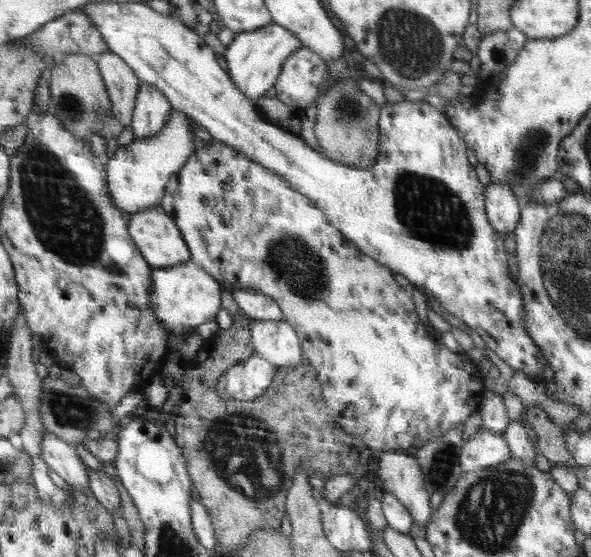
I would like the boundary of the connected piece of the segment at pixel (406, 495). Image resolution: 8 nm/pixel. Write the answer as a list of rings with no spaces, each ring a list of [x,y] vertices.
[[[407,451],[382,452],[377,466],[375,475],[381,478],[385,492],[395,495],[411,511],[418,526],[430,524],[433,508],[417,458]]]

